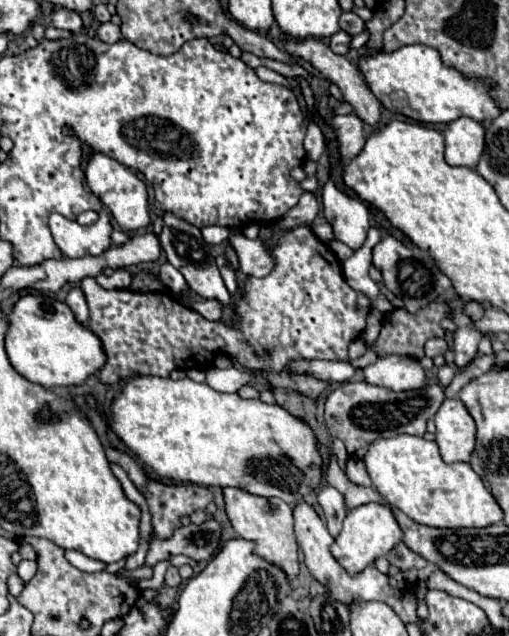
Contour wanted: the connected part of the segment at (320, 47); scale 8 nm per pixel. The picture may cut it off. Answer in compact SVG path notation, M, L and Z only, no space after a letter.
M304 39L304 41L288 41L286 43L286 51L290 55L296 55L296 57L302 57L306 61L310 61L326 79L330 79L332 83L336 83L344 95L344 99L354 107L354 113L366 121L368 125L376 125L378 119L380 119L380 101L374 97L374 93L366 87L360 71L342 55L336 55L330 51L330 47L326 43L322 43L320 39Z

